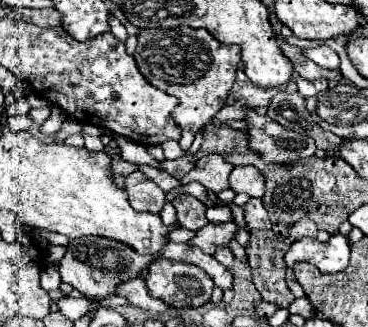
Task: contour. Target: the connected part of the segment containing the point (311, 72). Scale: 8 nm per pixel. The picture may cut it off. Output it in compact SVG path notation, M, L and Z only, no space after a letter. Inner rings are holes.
M275 27L275 33L277 33L277 41L279 41L279 45L281 45L285 57L293 63L293 69L295 69L295 73L297 73L299 77L303 77L303 79L307 79L307 81L315 81L315 79L321 79L321 77L331 81L331 79L339 79L339 77L343 77L339 69L323 69L323 67L315 65L313 61L305 59L305 57L299 53L297 47L287 45L287 41L283 39L283 35L279 33L279 27Z

